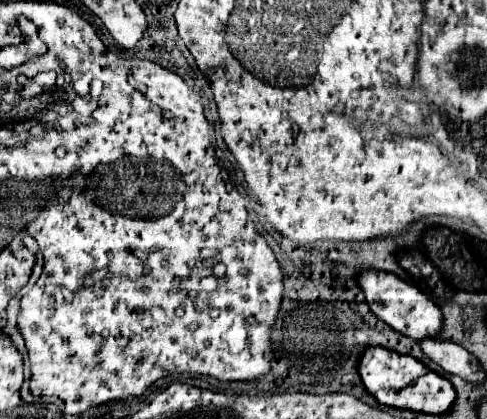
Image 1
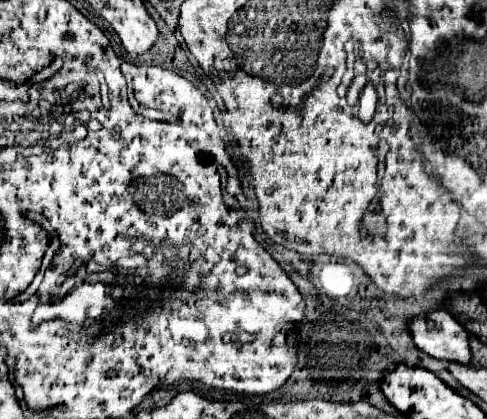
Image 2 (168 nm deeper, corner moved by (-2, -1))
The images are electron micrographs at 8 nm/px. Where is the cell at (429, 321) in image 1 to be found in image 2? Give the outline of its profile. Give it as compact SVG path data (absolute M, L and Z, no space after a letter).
M435 310L427 316L409 322L413 340L425 354L445 362L471 362L467 330L445 310Z

